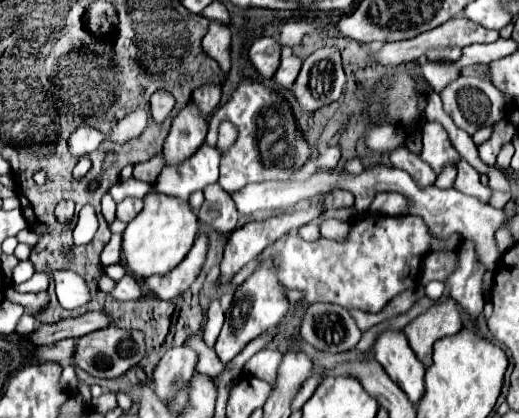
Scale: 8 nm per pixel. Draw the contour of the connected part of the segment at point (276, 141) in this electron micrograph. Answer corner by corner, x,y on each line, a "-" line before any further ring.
243,78
233,90
231,98
209,116
209,132
205,138
209,146
215,146
217,126
223,120
231,120
231,124
235,124
239,130
235,144
221,156
219,184
229,194
243,190
251,182
289,180
289,176
297,168
301,168
311,156
311,146
299,130
293,110
283,98
283,94
257,80

